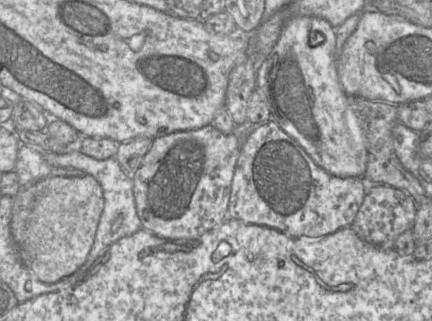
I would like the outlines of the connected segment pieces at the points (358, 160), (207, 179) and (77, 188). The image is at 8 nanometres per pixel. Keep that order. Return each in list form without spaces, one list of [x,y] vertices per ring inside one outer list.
[[[295,16],[288,19],[278,41],[256,73],[256,89],[266,102],[270,120],[294,138],[312,160],[328,173],[341,177],[363,177],[367,163],[367,140],[348,105],[348,95],[339,82],[336,62],[336,29],[325,19]]]
[[[212,124],[153,139],[132,178],[142,228],[165,240],[183,242],[223,224],[240,149],[238,129],[226,135]]]
[[[91,175],[51,176],[23,188],[14,197],[11,233],[23,265],[46,284],[56,283],[74,274],[87,260],[104,207],[103,192]]]

